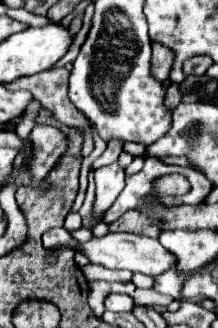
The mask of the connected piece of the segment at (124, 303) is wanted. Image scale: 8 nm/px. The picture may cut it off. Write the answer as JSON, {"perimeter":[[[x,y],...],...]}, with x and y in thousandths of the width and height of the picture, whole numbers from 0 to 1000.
{"perimeter":[[[509,899],[482,912],[482,942],[500,948],[610,948],[619,918],[592,899]]]}

